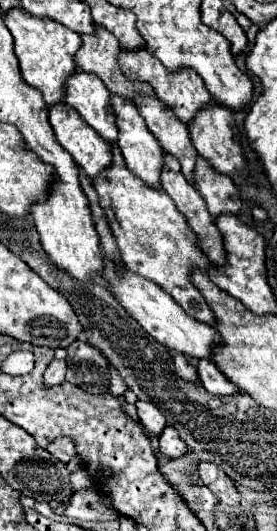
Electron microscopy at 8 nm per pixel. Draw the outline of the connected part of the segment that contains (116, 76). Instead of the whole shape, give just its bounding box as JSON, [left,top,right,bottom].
[74,25,154,99]

